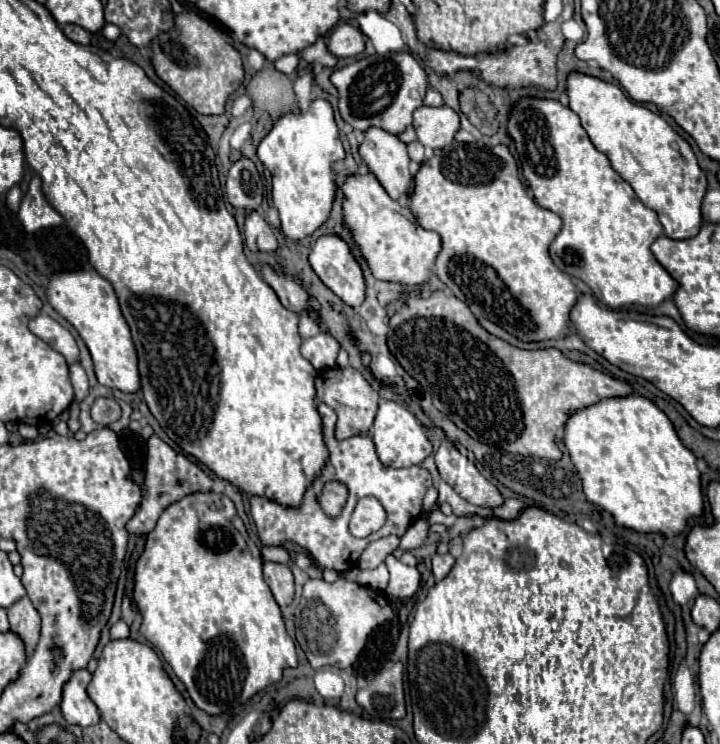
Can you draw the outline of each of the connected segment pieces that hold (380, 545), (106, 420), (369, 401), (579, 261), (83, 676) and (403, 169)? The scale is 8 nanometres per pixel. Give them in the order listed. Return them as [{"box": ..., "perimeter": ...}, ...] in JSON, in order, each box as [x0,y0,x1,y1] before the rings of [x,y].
[{"box":[358,536,400,570],"perimeter":[[[386,536],[386,538],[380,538],[380,540],[370,542],[370,544],[364,548],[364,552],[362,552],[360,560],[358,560],[358,566],[360,566],[362,570],[380,566],[380,564],[386,560],[386,556],[392,554],[392,552],[398,548],[398,544],[400,544],[400,538],[398,538],[398,536]]]},{"box":[92,398,122,426],"perimeter":[[[96,398],[92,404],[92,420],[100,426],[110,426],[120,418],[122,410],[114,398]]]},{"box":[316,366,379,440],"perimeter":[[[348,366],[348,368],[330,368],[326,372],[320,372],[320,382],[316,384],[316,396],[324,404],[332,406],[334,412],[338,414],[338,422],[334,430],[336,440],[344,440],[360,432],[366,434],[370,430],[378,410],[379,393],[364,380],[364,376],[358,370]]]},{"box":[508,100,678,310],"perimeter":[[[520,100],[510,114],[508,134],[516,142],[516,152],[522,162],[524,178],[534,192],[534,200],[542,208],[552,210],[562,218],[562,230],[550,246],[550,256],[562,272],[586,282],[592,288],[594,296],[612,310],[628,308],[632,304],[656,308],[664,300],[674,296],[678,288],[676,280],[660,266],[660,262],[650,252],[652,242],[664,232],[656,212],[646,208],[638,200],[632,186],[612,170],[606,154],[596,150],[586,130],[582,128],[578,114],[562,106],[558,100]]]},{"box":[60,670,100,728],"perimeter":[[[78,670],[66,682],[60,710],[62,710],[62,716],[68,724],[76,724],[80,728],[86,728],[86,726],[100,722],[100,712],[98,712],[96,704],[86,694],[90,678],[92,676],[88,670]]]},{"box":[360,128,412,200],"perimeter":[[[370,128],[360,144],[360,156],[394,200],[408,196],[412,182],[408,170],[410,158],[406,144],[400,142],[398,136],[382,132],[380,128]]]}]

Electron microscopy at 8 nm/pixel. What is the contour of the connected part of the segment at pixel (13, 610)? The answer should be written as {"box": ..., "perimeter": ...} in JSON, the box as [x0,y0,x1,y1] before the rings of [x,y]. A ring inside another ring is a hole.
{"box":[8,596,40,656],"perimeter":[[[28,596],[8,608],[8,620],[10,620],[10,632],[14,632],[24,642],[26,656],[30,656],[40,636],[40,616],[36,608],[30,604]]]}

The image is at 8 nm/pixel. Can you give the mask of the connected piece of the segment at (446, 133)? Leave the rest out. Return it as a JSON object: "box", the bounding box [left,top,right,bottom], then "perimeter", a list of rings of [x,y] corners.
{"box":[414,106,460,150],"perimeter":[[[420,106],[414,112],[414,130],[418,140],[432,150],[440,150],[446,144],[454,140],[454,134],[458,132],[460,120],[458,114],[448,106]]]}

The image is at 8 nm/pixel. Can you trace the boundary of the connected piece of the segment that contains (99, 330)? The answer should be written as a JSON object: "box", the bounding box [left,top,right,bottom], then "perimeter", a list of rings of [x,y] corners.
{"box":[48,270,140,392],"perimeter":[[[94,270],[58,272],[50,276],[48,300],[52,308],[62,318],[66,318],[86,342],[94,360],[98,382],[108,388],[118,388],[122,392],[138,392],[140,390],[138,354],[130,336],[130,328],[120,308],[116,308],[116,294],[112,284]]]}

